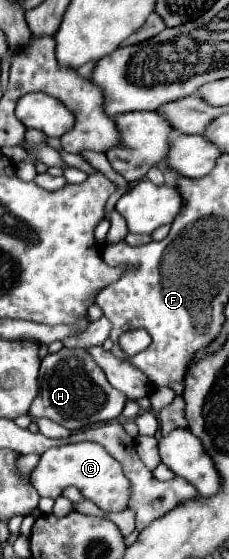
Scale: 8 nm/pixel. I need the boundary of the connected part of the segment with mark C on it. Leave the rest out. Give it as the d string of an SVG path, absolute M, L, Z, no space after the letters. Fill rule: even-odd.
M78 442L50 448L40 456L38 466L30 474L30 482L40 496L48 498L58 498L66 486L76 486L84 498L92 500L106 512L124 510L130 496L130 482L122 474L122 466L118 466L118 462L112 456L108 456L108 452L96 442Z

